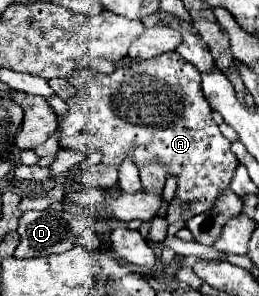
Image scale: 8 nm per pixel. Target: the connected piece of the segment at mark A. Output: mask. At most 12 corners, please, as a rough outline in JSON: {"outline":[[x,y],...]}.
{"outline":[[177,52],[83,69],[61,148],[85,158],[23,198],[100,164],[167,164],[169,222],[209,212],[239,160]]}

